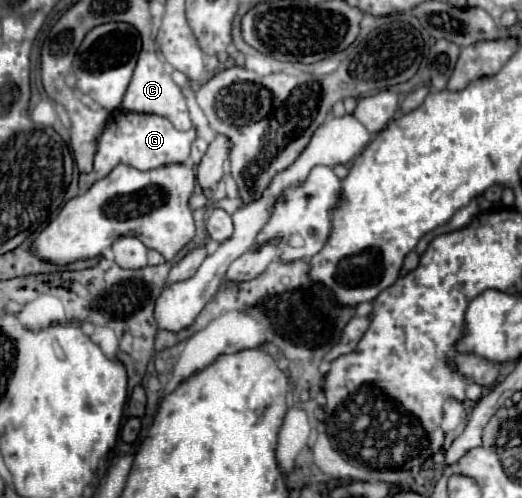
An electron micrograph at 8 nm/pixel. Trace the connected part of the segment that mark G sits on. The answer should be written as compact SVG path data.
M126 110L112 112L104 132L98 138L94 170L90 174L80 174L80 190L86 192L94 182L106 178L118 164L128 164L136 170L154 170L156 166L166 166L172 162L184 164L190 156L190 146L194 140L196 140L194 128L180 132L162 116L138 114L138 112L126 112Z

